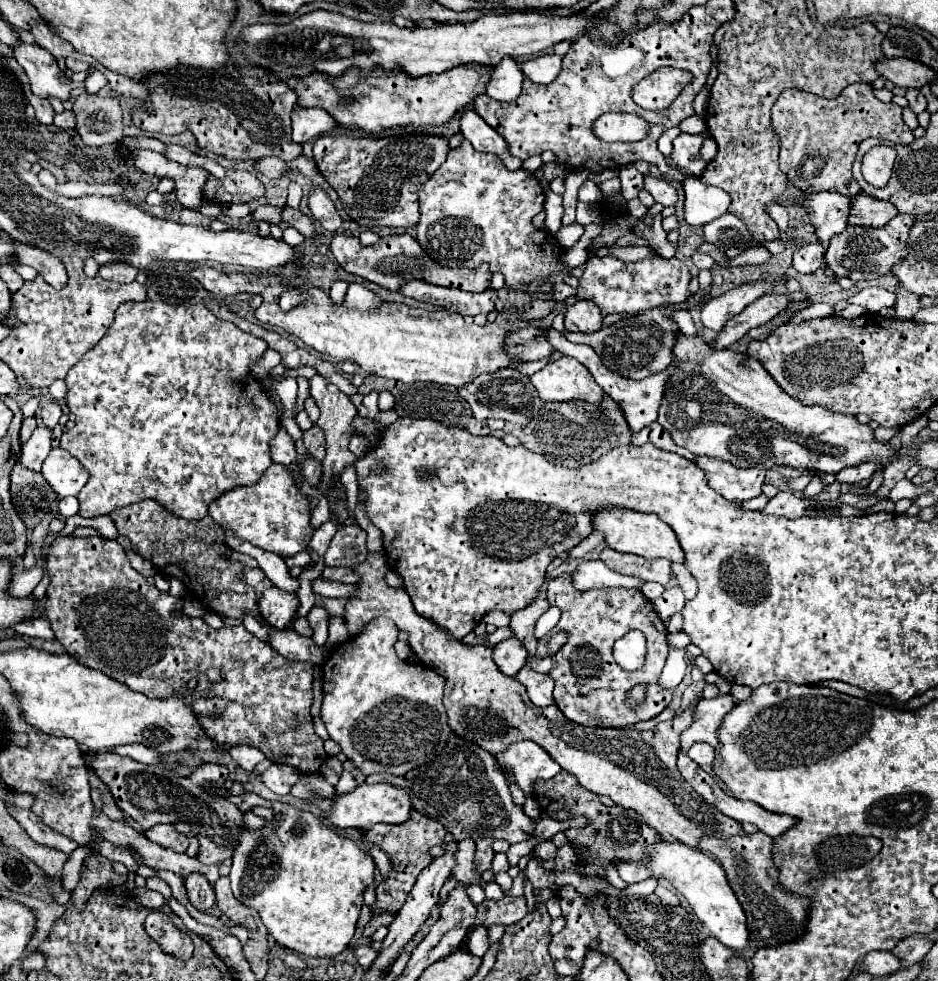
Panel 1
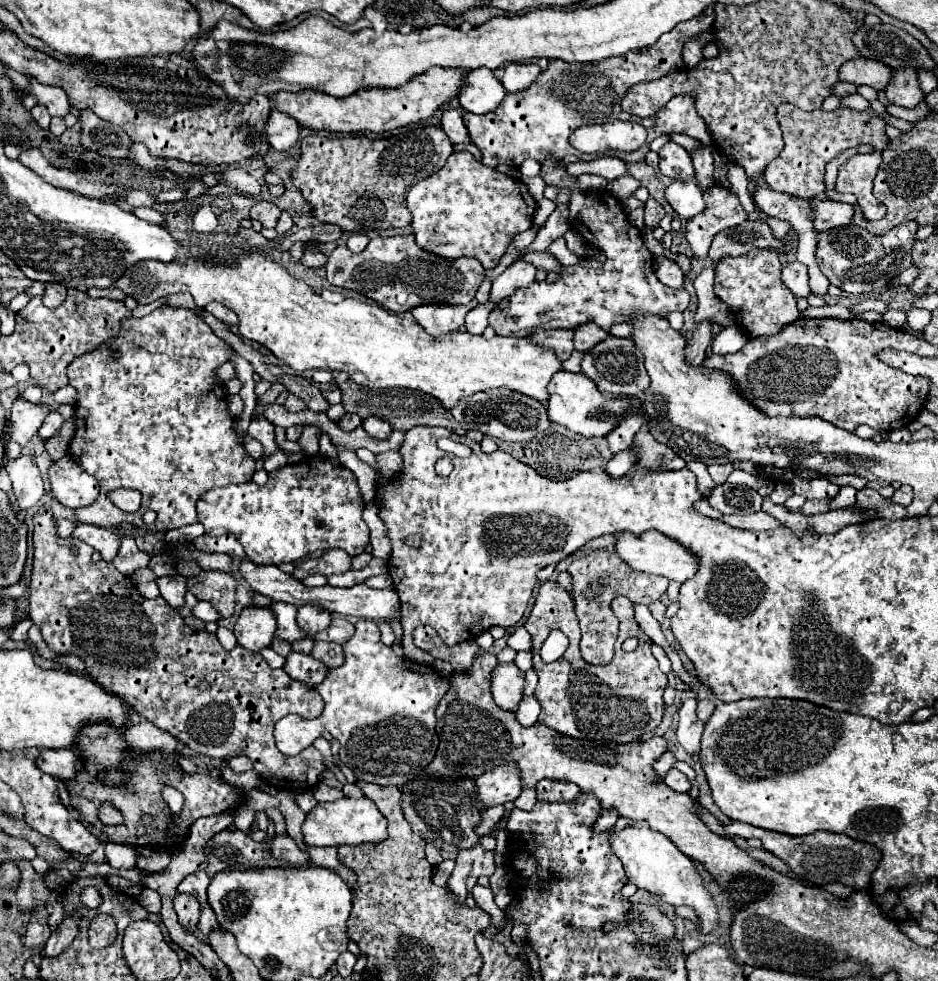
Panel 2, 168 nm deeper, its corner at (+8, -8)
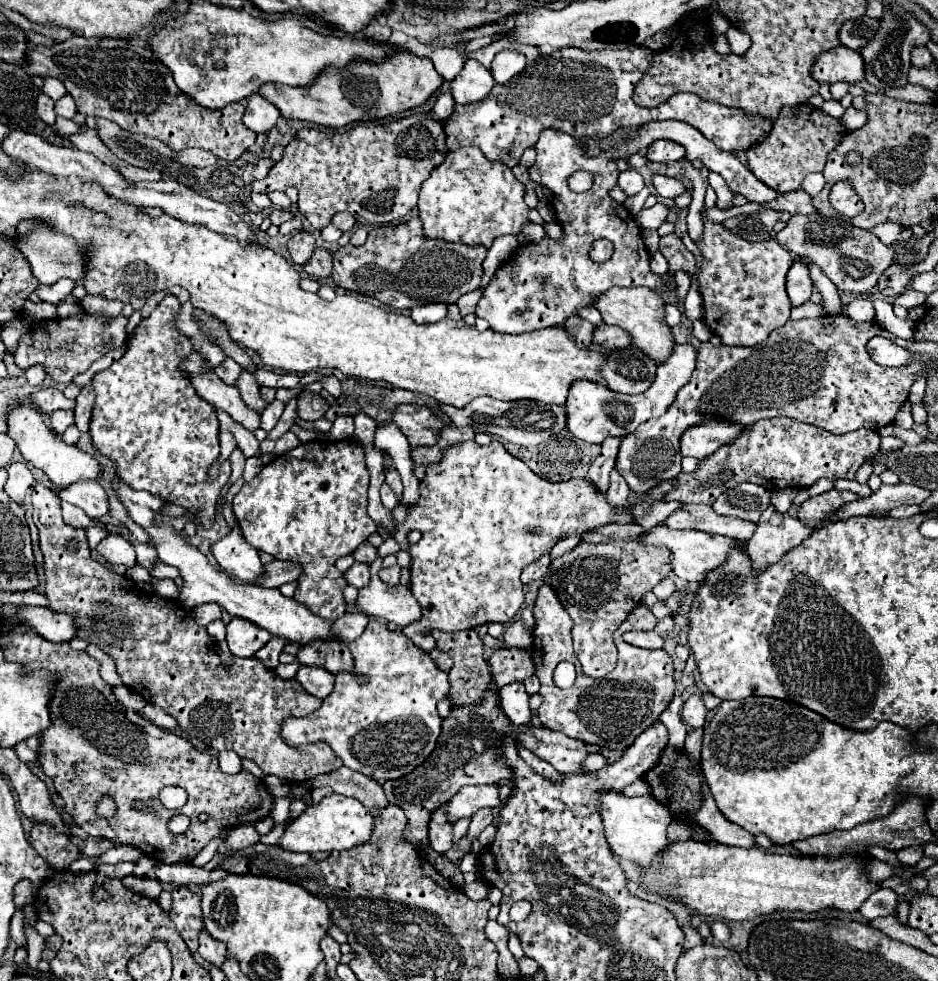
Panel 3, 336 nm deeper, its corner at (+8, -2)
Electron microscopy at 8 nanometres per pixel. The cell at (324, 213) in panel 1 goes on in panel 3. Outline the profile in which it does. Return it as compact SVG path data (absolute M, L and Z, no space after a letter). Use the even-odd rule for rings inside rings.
M341 212L341 214L337 214L333 220L331 220L341 232L349 232L353 226L355 226L355 218L351 216L351 214L347 214L347 212Z

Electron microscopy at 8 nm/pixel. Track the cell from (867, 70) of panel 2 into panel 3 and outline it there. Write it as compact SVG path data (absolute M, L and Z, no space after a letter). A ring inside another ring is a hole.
M835 46L827 52L821 52L821 56L815 58L811 72L813 72L811 78L819 84L833 84L833 82L857 84L865 80L861 54L845 46Z

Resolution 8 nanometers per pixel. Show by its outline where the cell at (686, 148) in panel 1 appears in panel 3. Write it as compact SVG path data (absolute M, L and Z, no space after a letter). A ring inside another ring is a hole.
M657 140L647 148L647 158L651 162L663 162L669 164L673 160L681 160L685 156L685 150L671 140Z

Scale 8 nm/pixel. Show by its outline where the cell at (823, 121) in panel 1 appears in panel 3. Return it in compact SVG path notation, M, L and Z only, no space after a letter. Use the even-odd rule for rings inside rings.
M809 104L783 108L769 138L747 150L747 164L749 170L765 186L777 192L799 190L807 174L823 172L827 154L843 140L843 136L845 136L845 128L839 124L839 120L823 114L819 108L813 108Z

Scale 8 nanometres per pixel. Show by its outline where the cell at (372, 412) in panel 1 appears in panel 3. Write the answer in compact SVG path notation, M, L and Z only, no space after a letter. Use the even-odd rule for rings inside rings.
M343 416L343 418L337 418L333 422L333 428L327 432L327 434L319 434L321 438L325 440L343 440L343 438L349 438L353 436L353 418L351 416Z

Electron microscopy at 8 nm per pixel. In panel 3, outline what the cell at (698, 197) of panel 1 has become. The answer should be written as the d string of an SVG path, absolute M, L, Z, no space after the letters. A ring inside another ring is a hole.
M653 174L651 184L653 184L655 192L657 192L661 198L667 198L667 200L675 200L679 194L687 192L687 188L683 186L681 180L669 178L669 176L663 176L663 174Z

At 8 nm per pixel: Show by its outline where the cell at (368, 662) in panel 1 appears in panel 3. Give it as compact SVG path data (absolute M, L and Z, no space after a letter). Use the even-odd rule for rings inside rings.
M371 620L367 630L353 642L349 650L355 658L355 672L343 672L335 676L333 694L327 696L321 708L305 718L289 718L283 722L283 738L287 744L299 746L309 742L327 742L343 764L355 772L361 772L377 782L397 780L417 768L433 752L441 734L441 718L437 714L437 702L449 692L447 672L439 670L427 652L417 648L403 632L391 632L383 622ZM355 674L363 674L369 682L357 684Z

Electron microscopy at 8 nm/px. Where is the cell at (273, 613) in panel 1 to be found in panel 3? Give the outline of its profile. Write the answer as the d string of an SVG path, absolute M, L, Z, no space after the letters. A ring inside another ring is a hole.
M233 618L227 624L229 650L239 658L251 658L267 642L269 642L269 632L261 632L261 628L249 624L249 620Z

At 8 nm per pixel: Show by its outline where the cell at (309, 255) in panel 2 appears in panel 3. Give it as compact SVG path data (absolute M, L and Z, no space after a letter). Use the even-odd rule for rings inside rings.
M317 248L311 256L311 260L303 266L303 270L317 278L317 280L323 280L323 278L329 278L331 272L333 272L333 258L331 258L331 252L327 252L325 248Z

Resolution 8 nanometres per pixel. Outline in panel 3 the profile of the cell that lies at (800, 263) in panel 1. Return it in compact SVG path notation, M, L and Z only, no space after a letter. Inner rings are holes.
M793 264L787 274L787 296L791 306L801 306L811 296L811 278L805 264Z

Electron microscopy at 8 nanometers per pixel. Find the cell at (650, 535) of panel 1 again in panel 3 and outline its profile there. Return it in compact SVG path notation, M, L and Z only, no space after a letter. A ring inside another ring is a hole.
M655 526L649 534L643 534L639 538L643 544L665 544L671 552L673 552L673 570L681 580L689 580L689 582L703 582L705 576L719 568L721 564L725 564L729 552L739 546L739 540L727 538L727 536L717 536L717 534L705 534L705 532L677 532L671 528L663 528L663 526Z

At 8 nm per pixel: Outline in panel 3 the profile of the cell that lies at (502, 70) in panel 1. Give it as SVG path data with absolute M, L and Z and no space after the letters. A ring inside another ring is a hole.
M465 60L463 70L451 82L451 94L457 104L471 104L483 100L493 86L495 80L487 68L477 60Z

